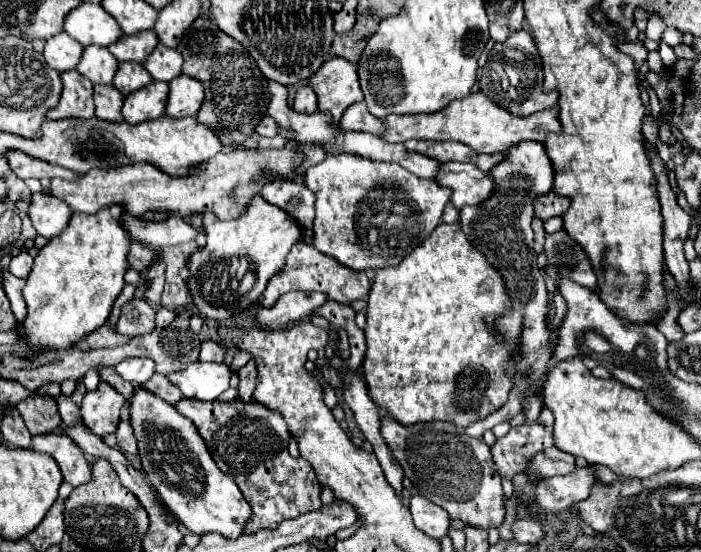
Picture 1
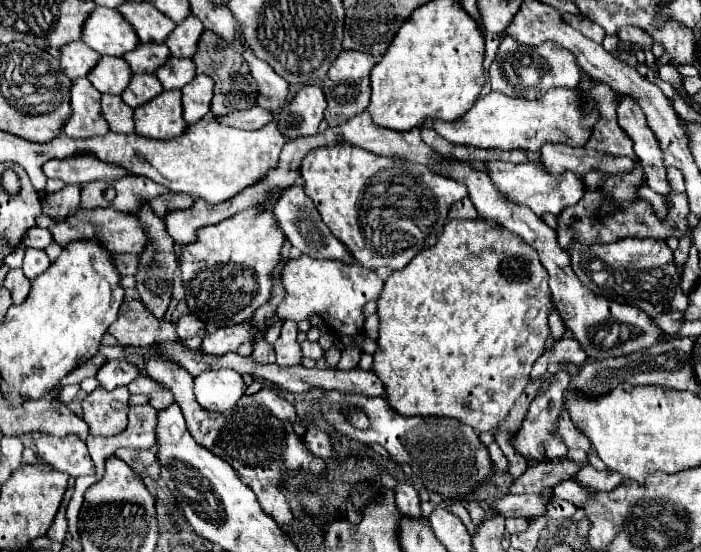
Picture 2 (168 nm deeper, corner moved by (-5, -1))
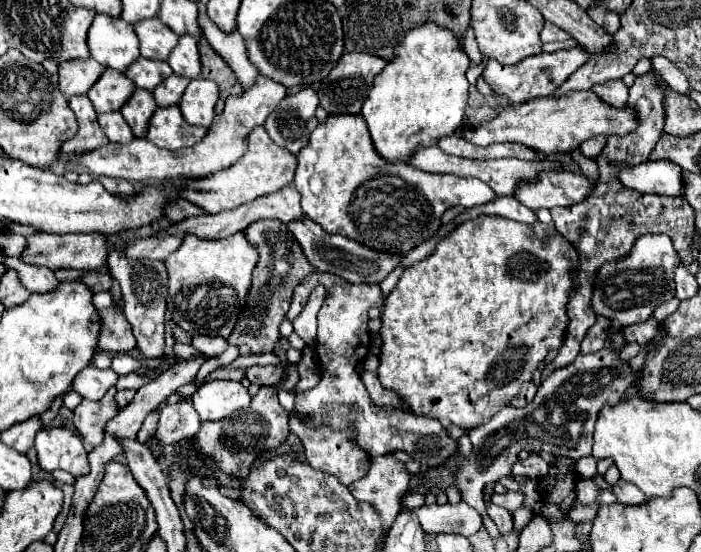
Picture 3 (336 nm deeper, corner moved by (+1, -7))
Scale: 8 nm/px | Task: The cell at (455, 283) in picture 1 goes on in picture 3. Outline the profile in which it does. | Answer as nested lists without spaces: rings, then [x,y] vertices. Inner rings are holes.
[[[480,215],[472,221],[464,221],[458,225],[446,239],[438,243],[434,253],[426,257],[420,263],[414,263],[412,267],[406,267],[402,271],[400,281],[392,289],[392,293],[386,299],[386,305],[382,309],[382,353],[380,353],[380,367],[378,377],[386,389],[396,391],[410,407],[414,415],[424,415],[438,419],[442,425],[454,423],[464,429],[478,427],[486,423],[496,411],[506,407],[520,391],[522,383],[530,381],[534,371],[538,369],[538,363],[550,353],[550,349],[560,349],[564,343],[564,329],[568,327],[568,315],[564,307],[568,305],[568,295],[576,289],[576,283],[572,283],[572,271],[576,271],[578,263],[578,251],[554,229],[554,223],[518,223],[504,217],[492,217],[492,215]]]

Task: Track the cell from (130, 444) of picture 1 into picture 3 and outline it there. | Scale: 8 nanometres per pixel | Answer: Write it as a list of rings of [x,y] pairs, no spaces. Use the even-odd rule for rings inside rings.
[[[182,401],[180,405],[162,405],[160,409],[160,421],[158,429],[154,433],[156,439],[160,439],[164,445],[178,443],[186,437],[196,435],[202,421],[196,415],[196,409],[190,401]]]

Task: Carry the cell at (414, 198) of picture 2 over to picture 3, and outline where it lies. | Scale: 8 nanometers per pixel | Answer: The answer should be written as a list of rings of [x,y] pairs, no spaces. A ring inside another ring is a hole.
[[[328,115],[328,119],[312,131],[308,145],[298,153],[294,187],[302,197],[304,213],[312,221],[320,223],[324,231],[332,235],[346,235],[376,251],[392,253],[408,253],[416,245],[428,241],[440,229],[440,217],[448,207],[462,205],[470,209],[474,205],[484,205],[496,199],[496,195],[492,195],[492,187],[480,183],[480,179],[434,175],[414,169],[410,163],[384,163],[384,159],[380,159],[372,147],[368,127],[360,115]]]

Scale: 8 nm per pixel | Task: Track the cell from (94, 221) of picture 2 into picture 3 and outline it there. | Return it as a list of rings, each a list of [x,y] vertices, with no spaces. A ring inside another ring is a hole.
[[[34,233],[26,237],[26,247],[22,251],[22,259],[32,265],[42,265],[52,271],[70,267],[70,269],[82,269],[82,271],[96,271],[106,265],[106,255],[108,255],[108,245],[104,241],[101,233]]]

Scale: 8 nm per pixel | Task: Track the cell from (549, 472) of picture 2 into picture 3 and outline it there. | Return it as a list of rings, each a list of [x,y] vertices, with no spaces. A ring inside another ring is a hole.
[[[506,491],[506,493],[502,493],[502,495],[498,495],[498,493],[494,493],[494,495],[492,495],[492,503],[506,507],[510,513],[512,513],[512,511],[516,511],[516,509],[522,505],[522,501],[524,501],[524,493]]]

